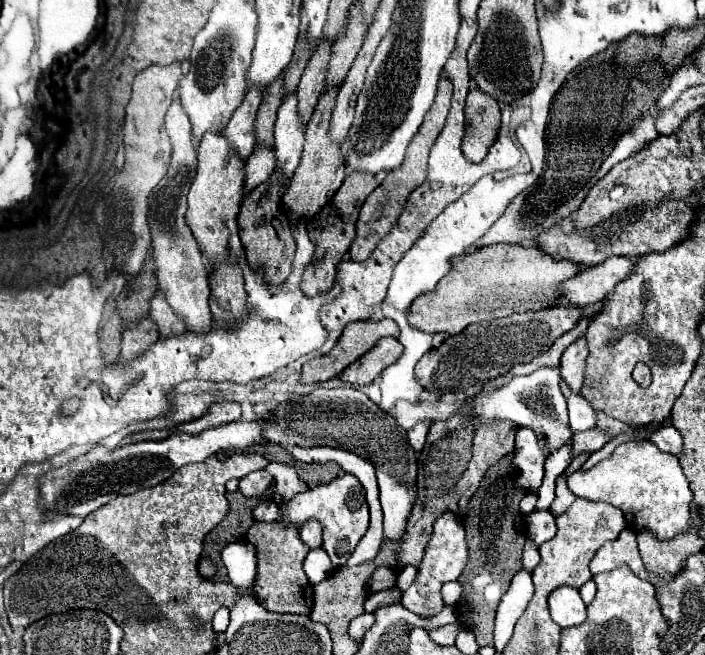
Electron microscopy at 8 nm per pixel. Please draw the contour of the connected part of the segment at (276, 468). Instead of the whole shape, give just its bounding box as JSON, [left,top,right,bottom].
[266,462,306,502]

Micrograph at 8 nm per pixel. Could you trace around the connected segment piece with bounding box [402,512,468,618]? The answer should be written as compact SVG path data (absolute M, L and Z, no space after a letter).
M444 512L434 522L434 532L432 532L432 538L430 538L430 542L428 542L428 546L424 550L422 562L418 566L416 580L402 594L402 604L408 606L412 612L420 614L422 618L438 614L442 610L442 606L444 606L442 596L440 596L442 584L448 582L448 580L458 580L458 576L462 574L462 570L466 566L466 560L468 560L468 550L466 550L466 540L464 540L462 518L456 516L454 512Z

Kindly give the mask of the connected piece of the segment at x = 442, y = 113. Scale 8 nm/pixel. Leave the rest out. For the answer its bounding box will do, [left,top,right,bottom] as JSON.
[350,76,452,262]

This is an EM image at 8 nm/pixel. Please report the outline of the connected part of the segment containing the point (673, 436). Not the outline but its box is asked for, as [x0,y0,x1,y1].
[646,424,682,454]

